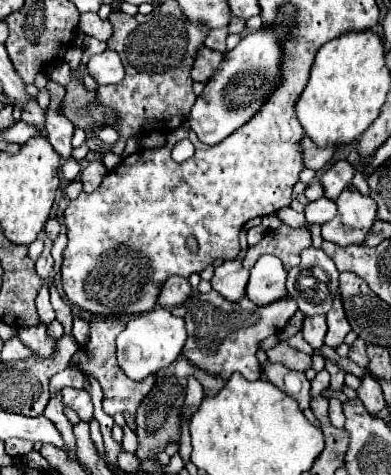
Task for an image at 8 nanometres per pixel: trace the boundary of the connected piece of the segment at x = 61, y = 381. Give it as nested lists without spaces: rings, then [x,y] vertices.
[[[67,367],[65,371],[59,371],[57,375],[53,375],[49,382],[50,394],[61,391],[64,387],[75,387],[75,389],[83,389],[83,373],[75,367]]]

